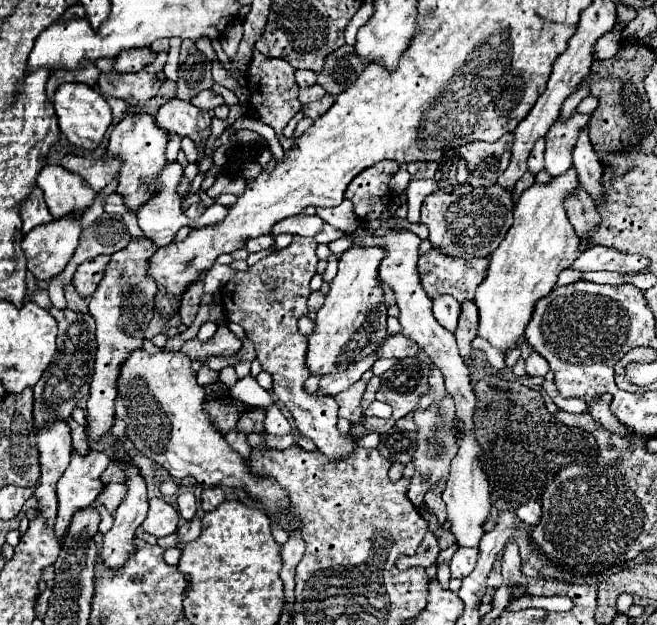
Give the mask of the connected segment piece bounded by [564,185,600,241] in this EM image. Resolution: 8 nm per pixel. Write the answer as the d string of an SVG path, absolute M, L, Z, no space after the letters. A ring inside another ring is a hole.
M578 185L566 199L564 199L564 207L566 207L566 213L570 217L570 223L572 227L576 229L578 237L582 241L588 241L590 239L590 229L598 225L600 221L600 215L596 213L594 209L594 201L592 197L588 195L588 191Z

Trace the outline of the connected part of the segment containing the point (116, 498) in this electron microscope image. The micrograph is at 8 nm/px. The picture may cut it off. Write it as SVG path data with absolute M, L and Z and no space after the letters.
M104 485L100 495L94 501L94 509L102 517L100 533L106 533L112 527L112 513L116 505L120 505L120 497L124 497L124 487L122 485Z

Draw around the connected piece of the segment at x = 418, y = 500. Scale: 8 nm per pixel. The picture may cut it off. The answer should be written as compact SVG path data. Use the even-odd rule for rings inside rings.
M450 393L442 401L436 401L428 409L416 409L414 413L414 423L416 423L416 453L412 457L412 463L416 467L414 477L410 479L410 489L408 489L408 499L418 507L422 505L422 497L426 495L432 485L436 485L442 479L448 479L450 475L450 461L458 453L458 433L464 431L464 425L456 421L456 411L454 411L454 399Z

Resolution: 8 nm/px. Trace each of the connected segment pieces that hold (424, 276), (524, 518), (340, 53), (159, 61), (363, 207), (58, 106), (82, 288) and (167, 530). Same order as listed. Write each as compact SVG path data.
M430 247L418 261L420 279L424 283L424 291L430 299L438 295L452 295L460 303L466 299L474 299L474 291L484 279L484 269L488 267L486 257L458 259L446 255L444 249Z
M526 503L522 507L518 507L518 517L522 523L528 523L528 525L536 525L540 521L540 515L542 515L542 507L540 503Z
M344 45L326 57L324 69L318 73L318 85L322 85L330 95L340 95L358 79L364 67L366 65L358 57L354 47L350 47L350 53L346 53Z
M166 51L158 53L152 65L146 65L140 73L100 73L98 85L102 89L104 95L112 95L112 97L120 97L128 103L128 107L136 107L140 109L144 101L148 101L150 97L154 97L160 89L160 85L164 83L164 73L162 67L166 63Z
M380 161L364 171L360 171L346 189L346 197L354 203L354 213L362 221L376 219L384 207L390 203L392 195L388 191L390 177L400 169L396 161Z
M62 83L56 89L54 109L56 109L60 131L66 135L66 139L72 145L82 147L82 149L96 149L100 145L108 125L112 123L112 111L110 111L110 105L106 103L106 99L84 83Z
M100 255L100 257L88 259L88 261L84 261L84 263L78 265L78 269L76 269L74 277L72 277L72 285L74 285L74 289L78 291L80 297L88 299L96 291L100 279L104 275L104 269L106 269L108 261L110 261L108 255Z
M150 499L150 511L142 523L142 529L154 537L166 537L176 533L178 521L180 515L172 505L168 505L164 499Z

